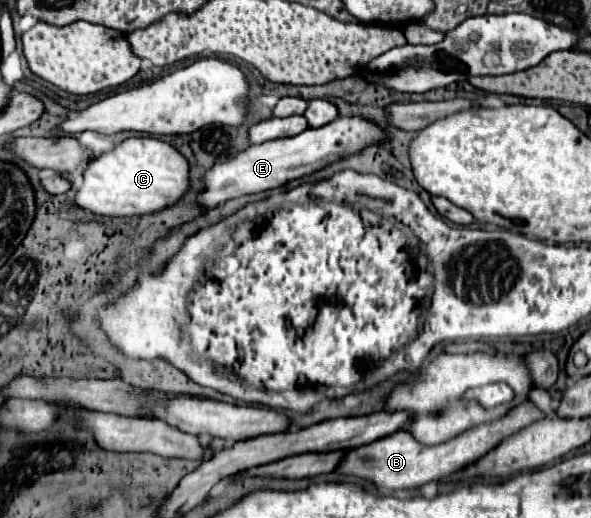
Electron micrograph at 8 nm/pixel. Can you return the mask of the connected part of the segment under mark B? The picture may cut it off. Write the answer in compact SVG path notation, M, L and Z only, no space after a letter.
M523 401L521 405L513 407L511 413L503 415L501 419L495 419L491 423L475 425L457 437L443 441L439 445L425 445L419 443L411 433L393 433L391 437L383 437L379 441L373 441L369 445L349 449L347 457L343 457L343 465L339 465L339 473L355 475L363 479L371 479L381 493L393 493L393 491L407 491L407 489L419 489L429 481L441 481L457 473L459 469L479 461L483 455L487 455L491 449L495 449L499 443L503 443L507 437L519 433L521 429L529 427L531 423L545 419L547 415L533 403Z

